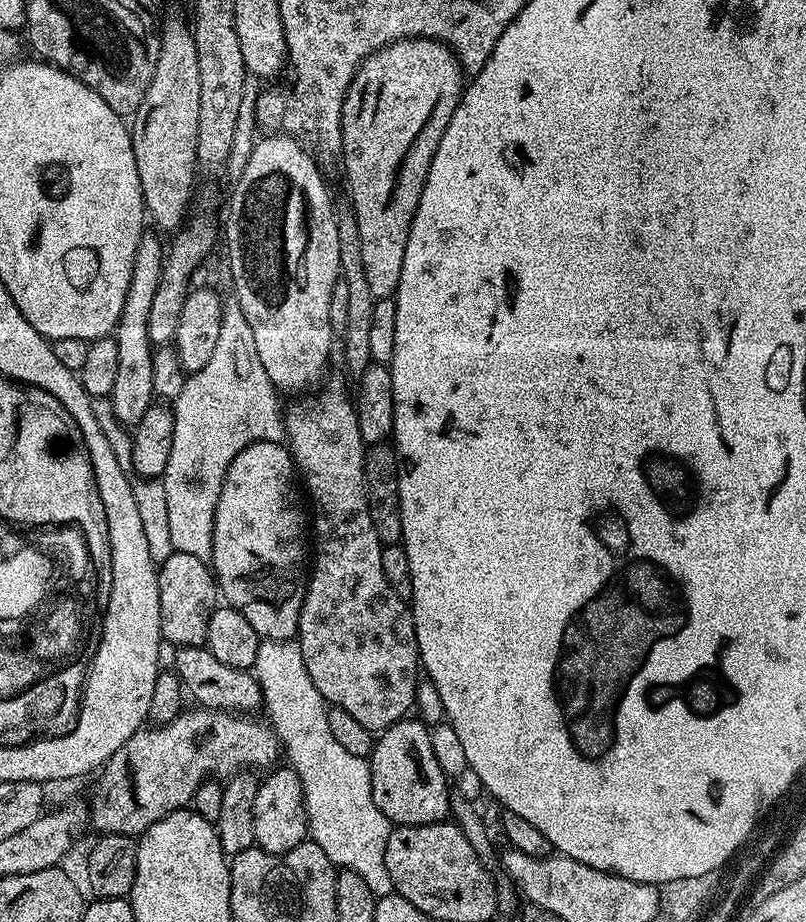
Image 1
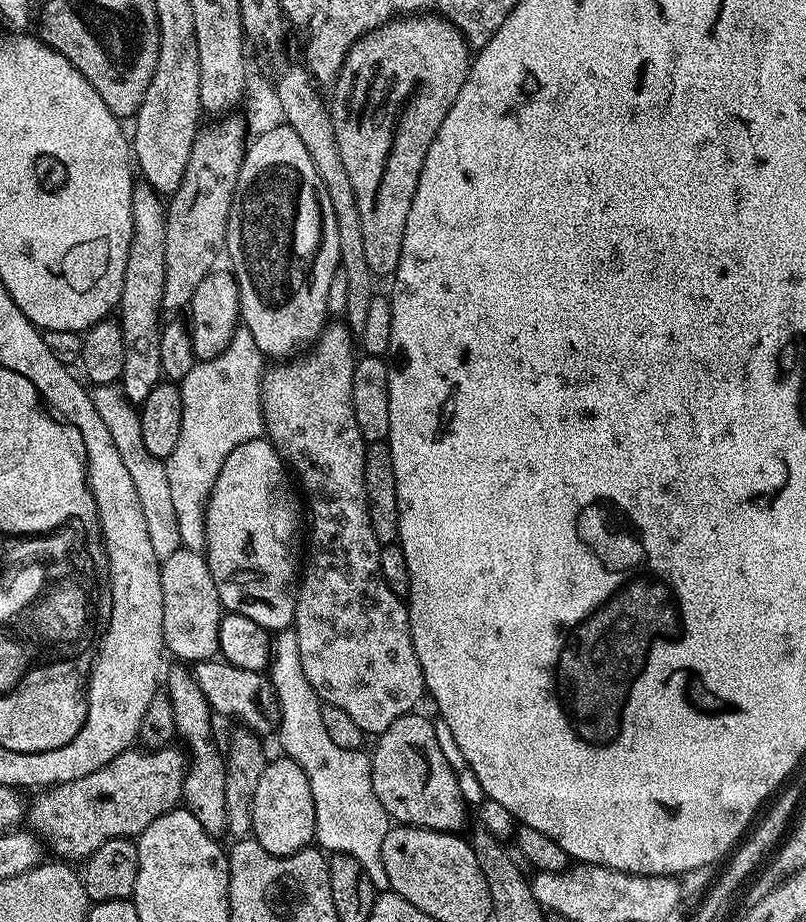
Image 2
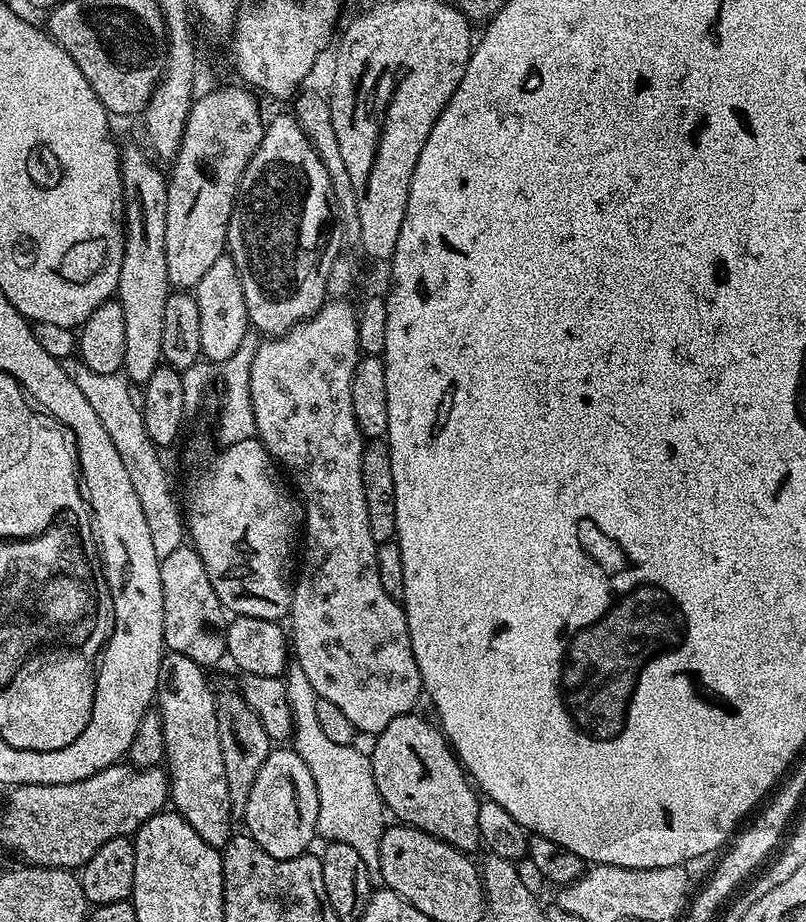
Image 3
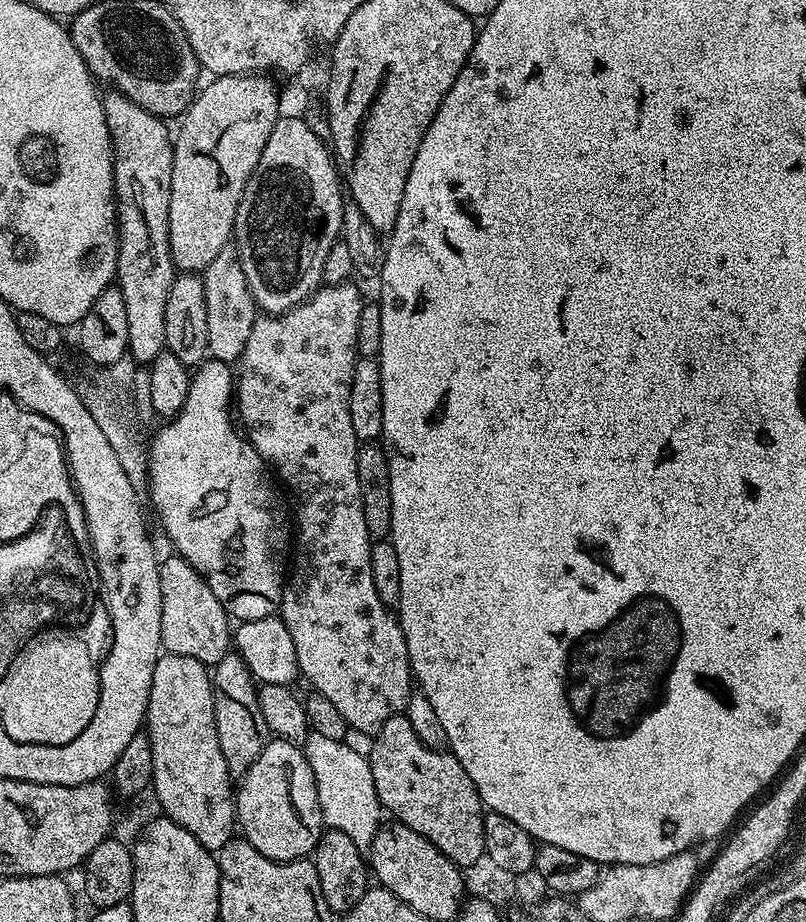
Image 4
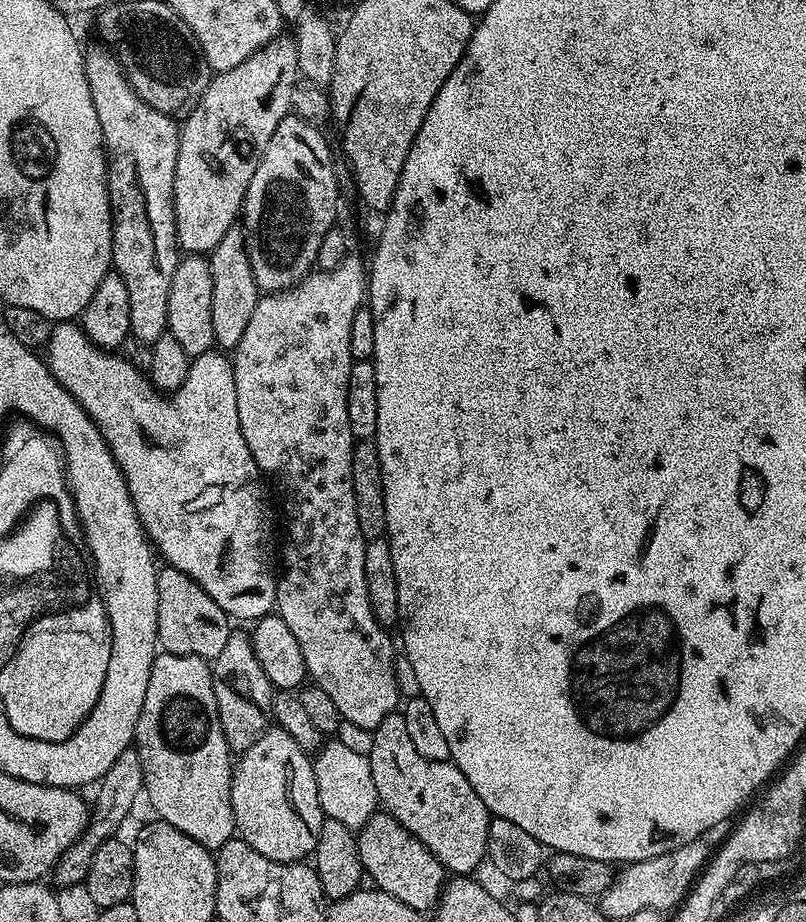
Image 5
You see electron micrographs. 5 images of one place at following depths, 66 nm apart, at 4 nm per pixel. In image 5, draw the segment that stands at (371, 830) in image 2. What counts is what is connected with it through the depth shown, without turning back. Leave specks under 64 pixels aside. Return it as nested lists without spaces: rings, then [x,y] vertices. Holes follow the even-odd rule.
[[[340,738],[329,739],[332,741],[329,744],[327,741],[315,753],[312,762],[314,778],[318,782],[318,802],[327,819],[342,822],[342,826],[358,830],[366,826],[366,822],[378,810],[374,774],[370,774],[370,762],[363,751],[359,752],[336,739]]]

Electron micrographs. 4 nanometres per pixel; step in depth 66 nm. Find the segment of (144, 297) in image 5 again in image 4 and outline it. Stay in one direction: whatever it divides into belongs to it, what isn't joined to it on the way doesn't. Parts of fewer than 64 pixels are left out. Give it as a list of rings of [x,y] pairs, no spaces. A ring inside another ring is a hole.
[[[109,91],[109,96],[103,97],[104,113],[106,114],[106,126],[108,133],[112,139],[112,173],[114,174],[114,186],[116,187],[116,214],[118,217],[118,258],[116,259],[116,279],[115,283],[122,290],[122,298],[126,302],[126,318],[128,319],[130,338],[128,339],[128,355],[136,360],[137,365],[151,365],[154,358],[158,358],[160,352],[165,351],[164,343],[166,342],[166,298],[170,294],[170,286],[172,285],[172,277],[174,275],[174,265],[172,263],[172,255],[170,254],[170,174],[172,173],[172,146],[173,137],[170,135],[168,128],[163,119],[154,114],[150,114],[146,110],[142,110],[142,106],[138,106],[134,102],[130,102],[126,97],[120,95],[119,92]]]

